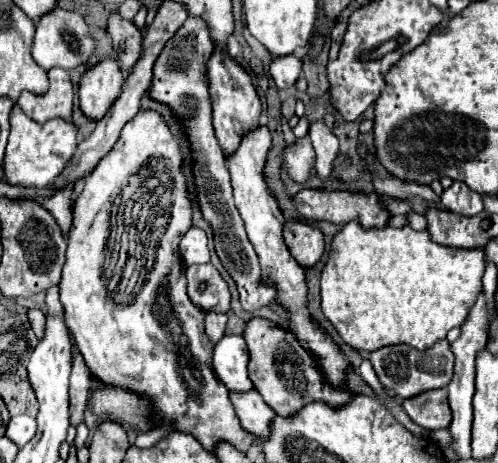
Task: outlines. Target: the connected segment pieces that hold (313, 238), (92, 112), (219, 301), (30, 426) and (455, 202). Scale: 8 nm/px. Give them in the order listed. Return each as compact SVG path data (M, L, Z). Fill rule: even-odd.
M286 222L284 242L302 268L312 268L324 254L322 232L304 222Z
M106 56L96 66L90 66L78 84L82 112L92 120L100 120L110 104L120 96L122 84L124 78L114 58Z
M194 264L186 268L188 296L204 312L228 312L230 290L224 278L212 264Z
M22 414L22 416L12 416L8 428L6 428L6 436L16 444L16 446L24 446L28 444L28 440L32 440L37 430L37 423L34 418Z
M454 180L454 184L442 194L442 206L456 214L476 216L482 212L482 196L478 192L472 192L464 182Z

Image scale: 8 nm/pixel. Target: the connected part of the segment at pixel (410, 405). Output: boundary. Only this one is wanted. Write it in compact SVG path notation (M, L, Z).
M446 388L428 390L428 392L422 392L420 396L412 396L404 400L402 406L412 422L428 430L444 430L452 422Z

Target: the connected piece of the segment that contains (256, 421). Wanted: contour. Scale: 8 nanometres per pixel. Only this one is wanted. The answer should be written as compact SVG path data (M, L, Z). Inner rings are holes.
M252 388L252 392L230 392L230 400L234 404L236 416L240 418L240 424L256 434L256 436L266 436L268 434L268 424L272 422L272 408L264 404L260 392Z

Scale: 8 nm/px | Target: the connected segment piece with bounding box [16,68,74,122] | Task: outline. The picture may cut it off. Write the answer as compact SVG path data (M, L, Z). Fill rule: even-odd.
M64 68L48 70L50 88L42 96L34 96L32 92L22 92L18 98L18 106L36 122L46 122L50 118L72 116L72 102L74 102L74 88Z

